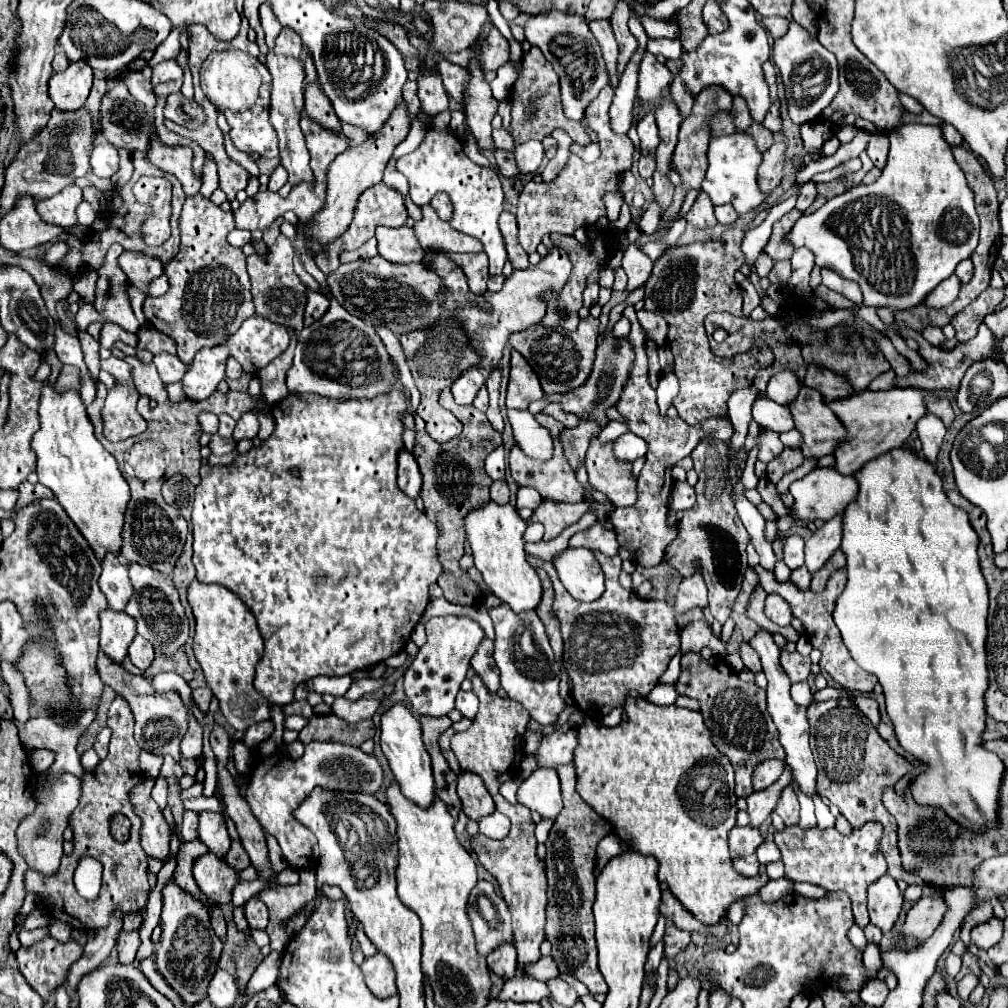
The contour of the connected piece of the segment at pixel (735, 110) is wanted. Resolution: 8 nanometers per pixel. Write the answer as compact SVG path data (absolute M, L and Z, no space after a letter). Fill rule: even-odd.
M740 96L734 98L734 106L732 106L730 114L732 114L732 122L734 122L734 126L736 126L738 132L746 130L746 128L752 124L752 118L750 118L748 106L746 106L744 98L740 98Z

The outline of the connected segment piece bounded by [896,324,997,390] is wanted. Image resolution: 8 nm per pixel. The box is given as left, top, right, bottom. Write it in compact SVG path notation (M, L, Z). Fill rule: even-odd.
M980 324L978 336L974 336L972 340L968 340L966 344L958 344L952 352L944 352L932 344L928 344L924 338L918 340L918 352L930 362L930 368L924 372L910 372L906 378L896 378L896 386L918 386L918 388L928 388L928 390L936 390L936 388L958 388L960 380L964 376L964 372L970 368L970 364L982 361L985 358L995 357L997 347L994 346L990 330L986 328L986 324Z

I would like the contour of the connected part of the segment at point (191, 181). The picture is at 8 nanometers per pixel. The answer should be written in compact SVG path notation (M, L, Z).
M156 136L152 140L152 148L148 152L148 158L158 168L162 168L162 170L174 174L178 180L182 180L182 186L184 186L186 194L199 193L202 181L194 178L192 172L190 172L192 150L188 150L188 148L168 148L168 146L162 144L160 136Z

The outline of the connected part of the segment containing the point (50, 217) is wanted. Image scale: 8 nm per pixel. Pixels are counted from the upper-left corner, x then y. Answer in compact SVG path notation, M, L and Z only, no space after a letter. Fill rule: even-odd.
M68 186L56 196L38 202L36 208L46 224L70 230L76 226L76 208L80 206L80 202L82 202L82 190L78 186Z

